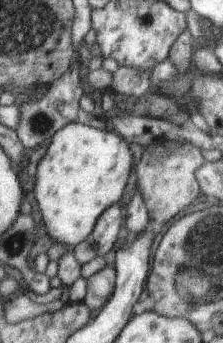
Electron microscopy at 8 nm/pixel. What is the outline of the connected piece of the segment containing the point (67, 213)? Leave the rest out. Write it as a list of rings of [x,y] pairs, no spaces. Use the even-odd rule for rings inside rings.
[[[81,123],[68,124],[52,136],[46,154],[38,163],[34,186],[36,202],[44,220],[43,234],[48,234],[54,242],[69,248],[76,247],[91,236],[98,218],[110,206],[119,203],[124,194],[132,165],[136,162],[136,157],[129,146],[130,144],[114,132]]]

